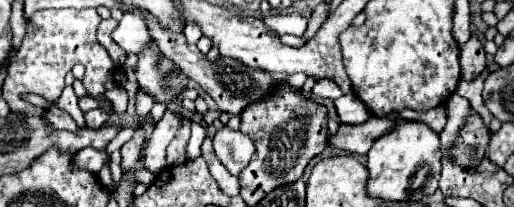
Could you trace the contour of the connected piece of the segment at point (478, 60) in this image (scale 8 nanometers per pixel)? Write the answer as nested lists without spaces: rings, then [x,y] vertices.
[[[473,33],[471,39],[465,45],[461,45],[459,61],[461,61],[461,79],[473,79],[485,69],[485,65],[487,65],[485,49],[483,49],[477,33]]]

